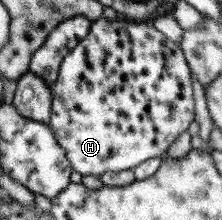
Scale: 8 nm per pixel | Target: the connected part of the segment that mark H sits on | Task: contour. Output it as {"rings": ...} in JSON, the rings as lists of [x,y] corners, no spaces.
{"rings":[[[104,17],[91,21],[89,32],[63,57],[58,68],[56,81],[50,86],[51,104],[48,127],[56,143],[63,149],[65,159],[71,170],[81,176],[101,176],[103,173],[118,173],[121,170],[133,169],[137,164],[149,158],[160,157],[167,147],[193,122],[193,96],[191,95],[190,68],[182,50],[177,43],[162,36],[149,24],[130,21],[106,20]]]}

